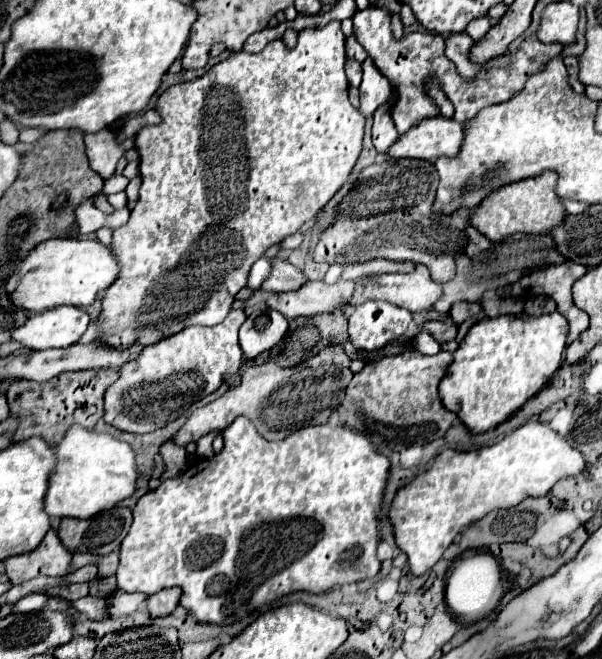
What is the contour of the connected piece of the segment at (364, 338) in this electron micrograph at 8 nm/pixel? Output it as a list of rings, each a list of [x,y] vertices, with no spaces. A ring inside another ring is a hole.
[[[371,300],[357,306],[349,316],[349,336],[355,348],[371,352],[403,336],[411,322],[413,316],[409,310],[383,300]]]

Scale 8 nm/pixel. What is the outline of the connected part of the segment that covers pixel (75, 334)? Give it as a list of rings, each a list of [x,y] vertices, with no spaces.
[[[59,306],[37,312],[11,334],[13,340],[25,344],[27,350],[67,348],[79,342],[89,326],[89,314],[77,306]]]

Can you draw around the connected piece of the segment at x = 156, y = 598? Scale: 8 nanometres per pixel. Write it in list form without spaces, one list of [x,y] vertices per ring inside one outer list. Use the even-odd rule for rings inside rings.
[[[167,588],[167,590],[161,590],[157,594],[151,594],[147,598],[147,608],[149,608],[149,614],[155,618],[155,616],[167,616],[175,610],[177,602],[179,602],[179,590],[177,588]]]

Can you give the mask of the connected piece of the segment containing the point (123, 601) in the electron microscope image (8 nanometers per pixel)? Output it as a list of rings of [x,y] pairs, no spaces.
[[[119,588],[105,596],[107,606],[109,606],[109,614],[111,614],[113,618],[131,614],[145,598],[147,598],[145,594],[129,594],[129,592],[123,592],[123,590],[119,590]]]

